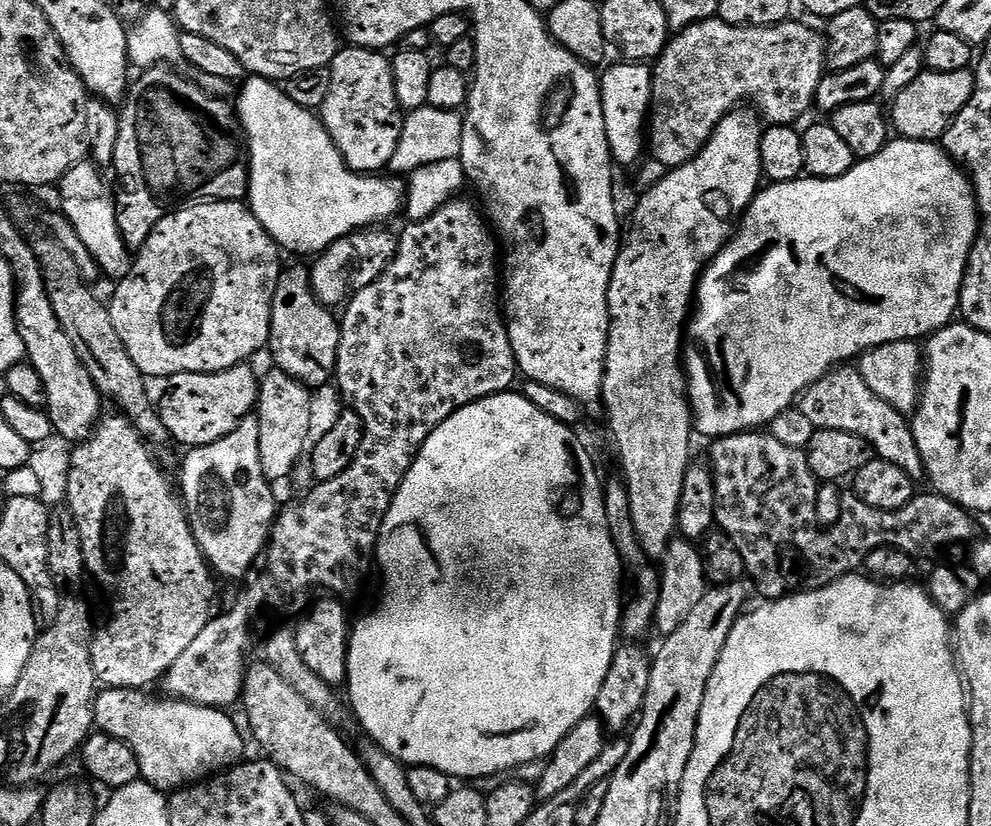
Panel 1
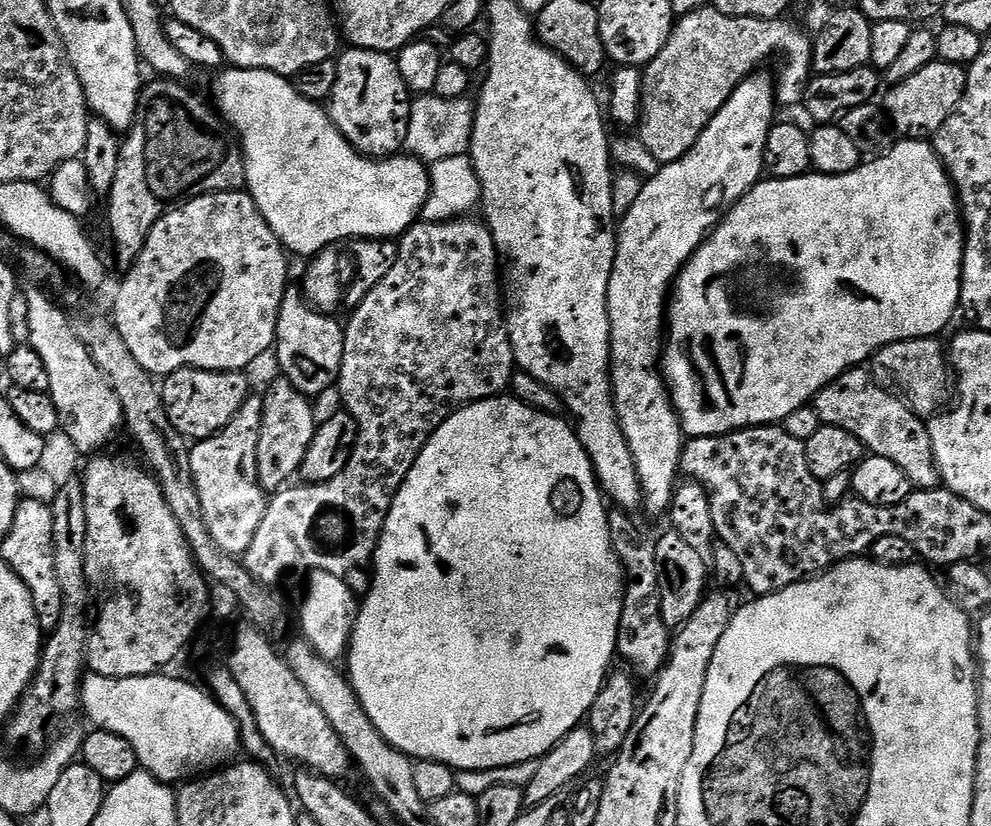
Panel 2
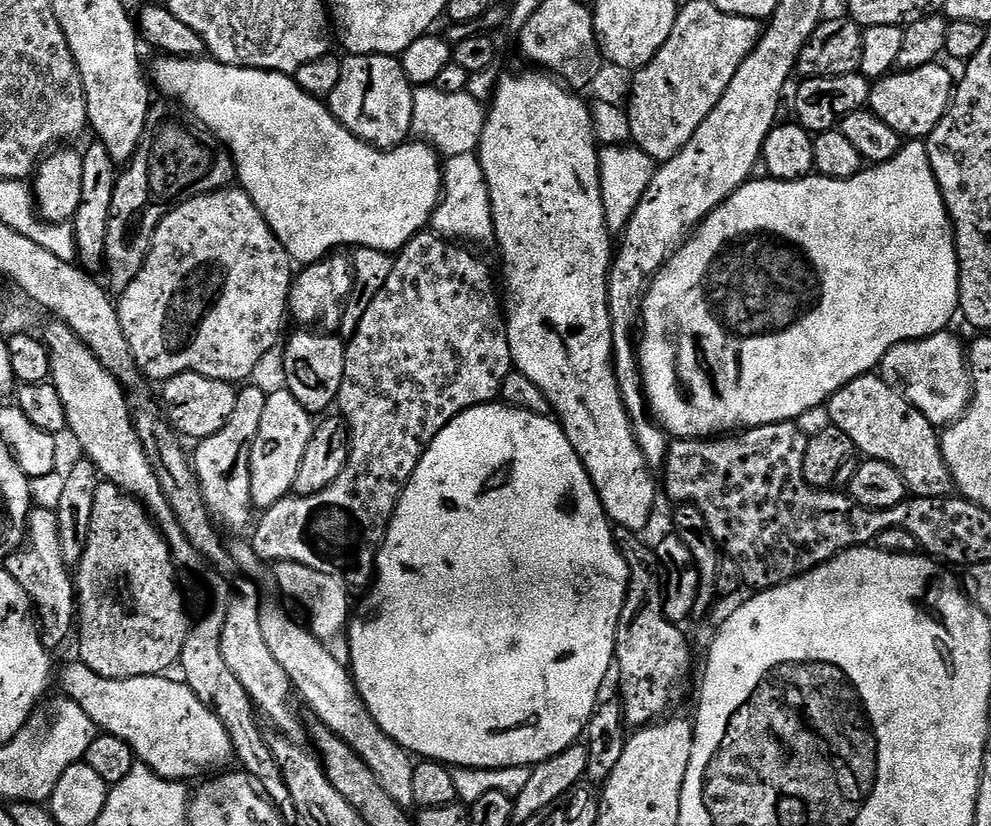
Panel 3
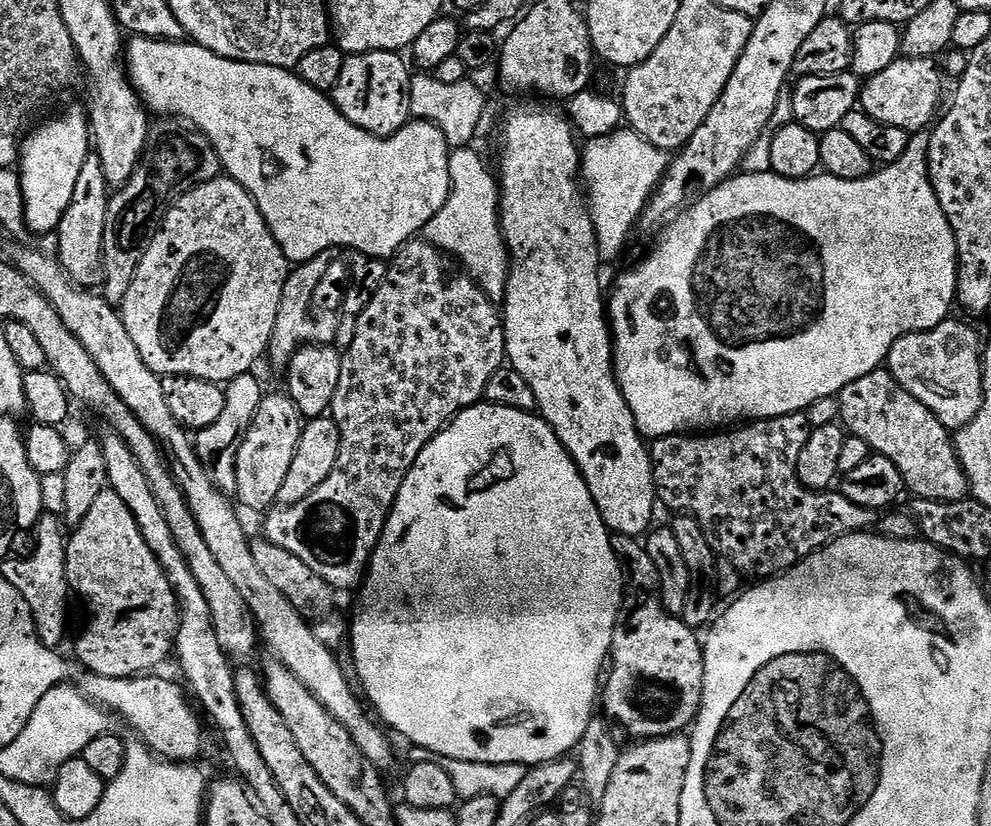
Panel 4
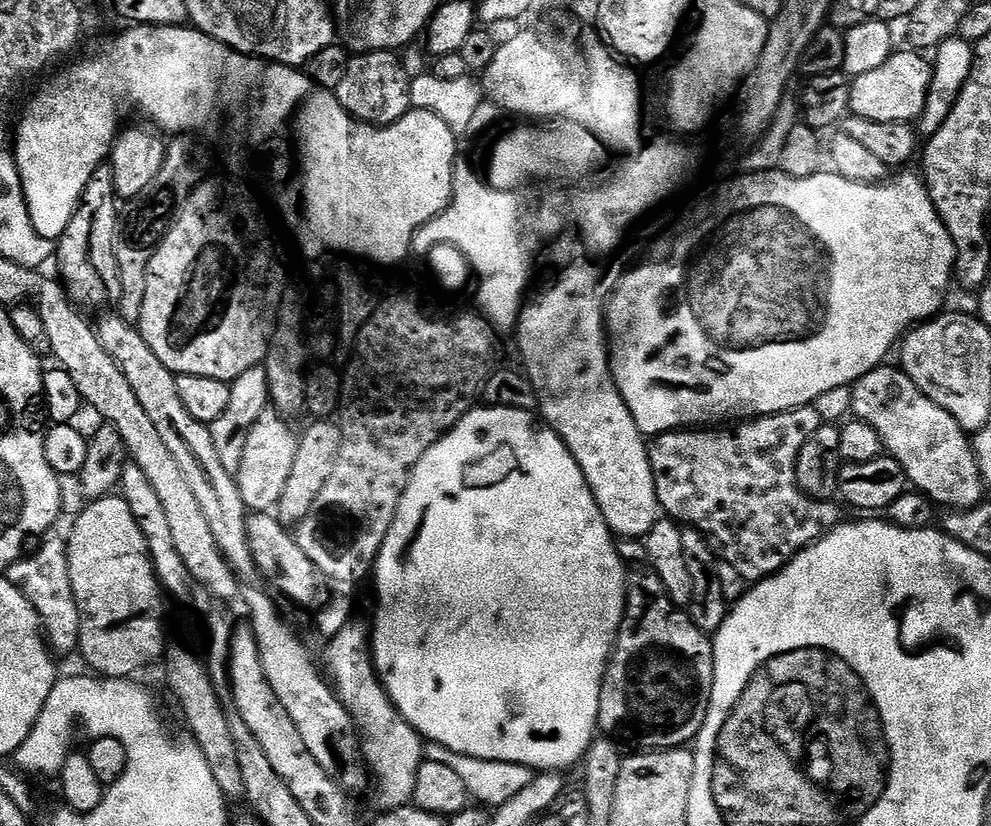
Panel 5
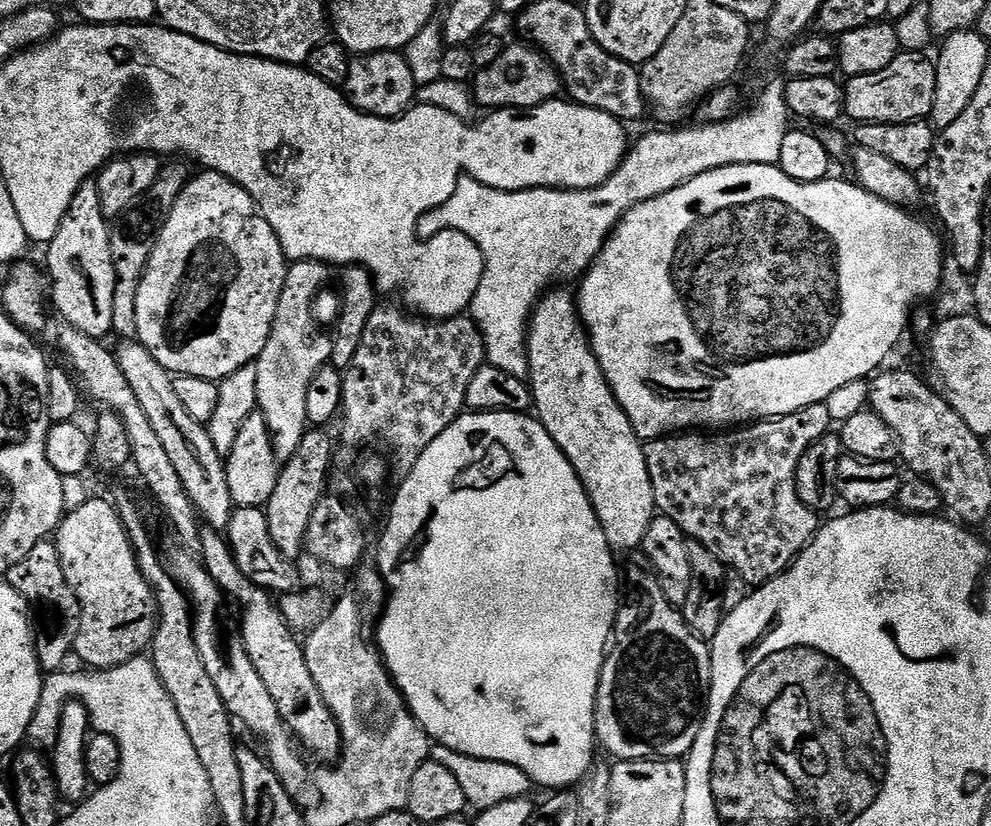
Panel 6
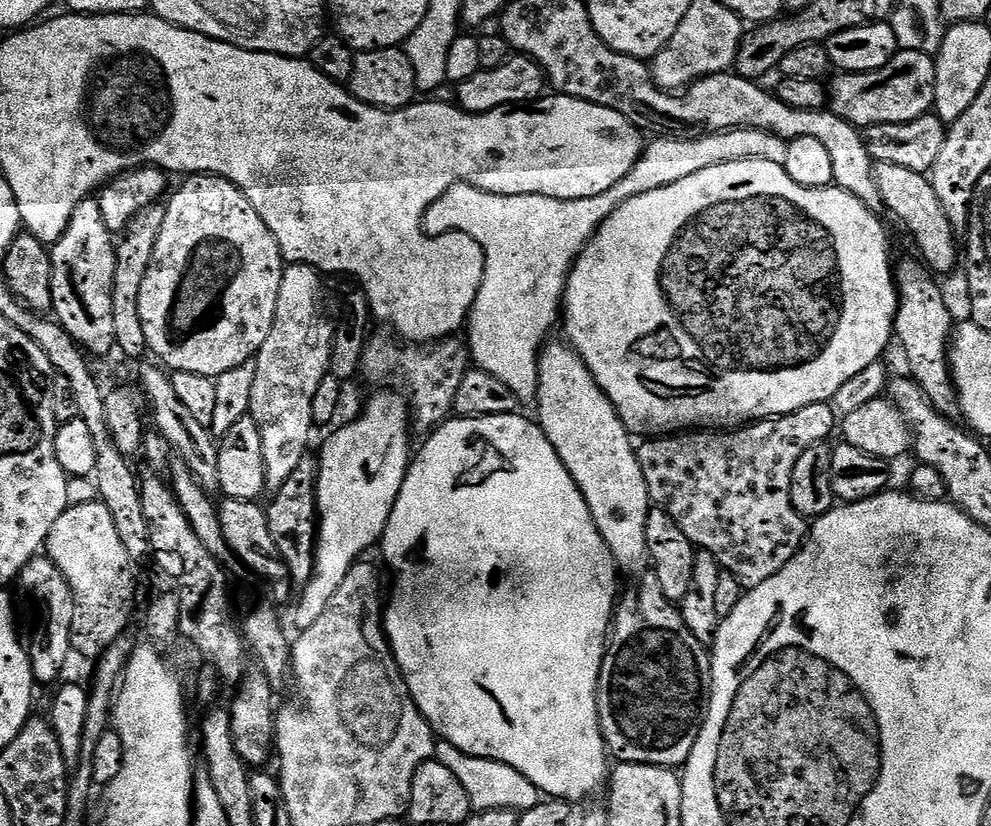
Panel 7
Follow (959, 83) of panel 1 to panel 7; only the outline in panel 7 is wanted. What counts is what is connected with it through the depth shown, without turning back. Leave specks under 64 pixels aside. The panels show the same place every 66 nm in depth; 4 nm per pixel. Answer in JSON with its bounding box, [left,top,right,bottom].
[827,51,936,130]

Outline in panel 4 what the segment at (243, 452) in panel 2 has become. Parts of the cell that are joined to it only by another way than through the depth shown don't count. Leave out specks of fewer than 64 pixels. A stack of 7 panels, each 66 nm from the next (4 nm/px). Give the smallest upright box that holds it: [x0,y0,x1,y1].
[194,374,265,494]

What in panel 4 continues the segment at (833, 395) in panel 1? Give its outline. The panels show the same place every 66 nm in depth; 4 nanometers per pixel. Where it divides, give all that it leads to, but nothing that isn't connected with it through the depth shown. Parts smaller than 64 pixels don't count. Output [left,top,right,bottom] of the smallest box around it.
[838,370,969,502]

